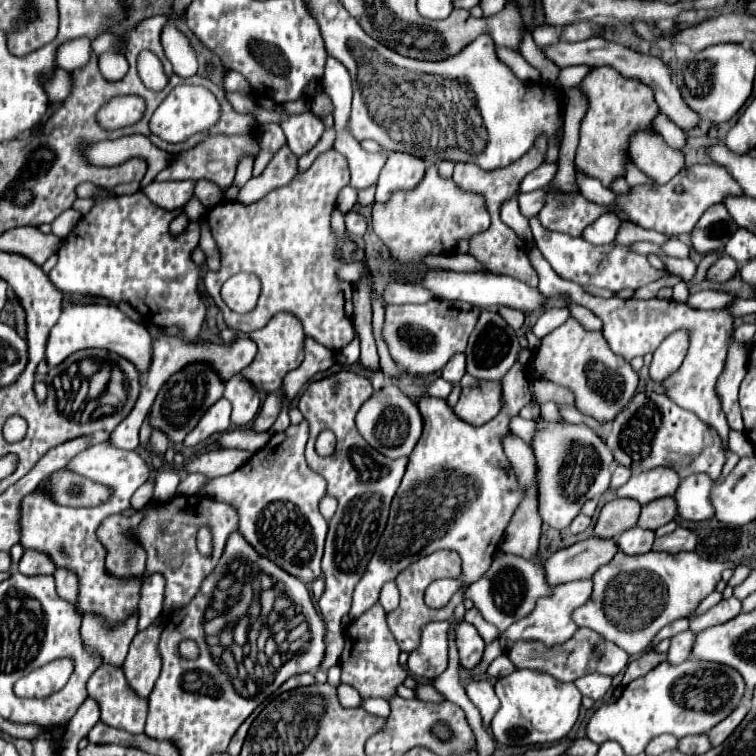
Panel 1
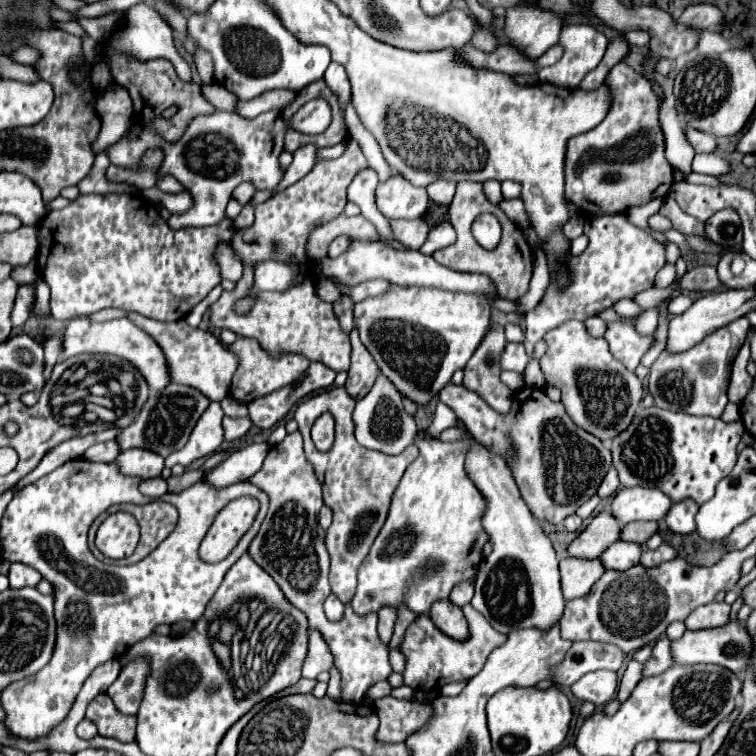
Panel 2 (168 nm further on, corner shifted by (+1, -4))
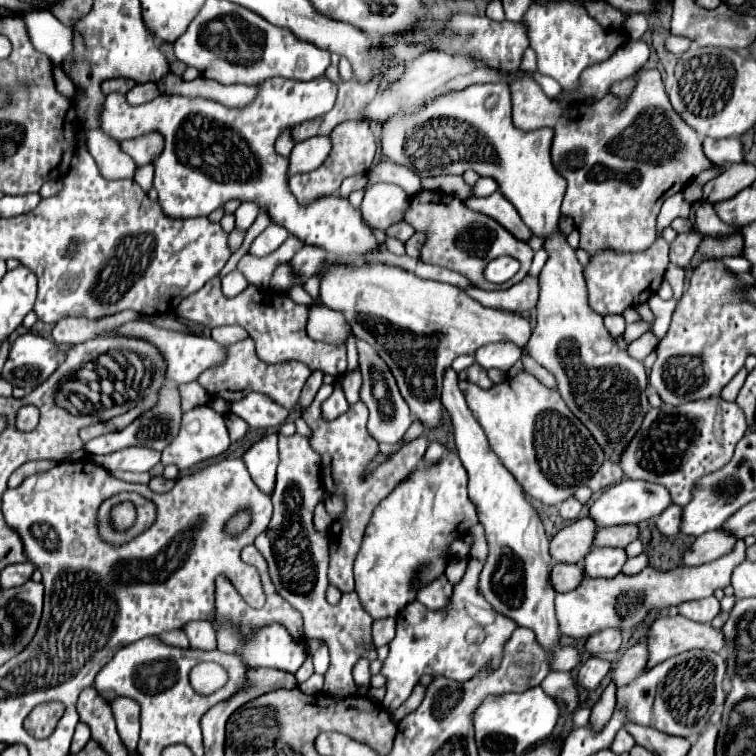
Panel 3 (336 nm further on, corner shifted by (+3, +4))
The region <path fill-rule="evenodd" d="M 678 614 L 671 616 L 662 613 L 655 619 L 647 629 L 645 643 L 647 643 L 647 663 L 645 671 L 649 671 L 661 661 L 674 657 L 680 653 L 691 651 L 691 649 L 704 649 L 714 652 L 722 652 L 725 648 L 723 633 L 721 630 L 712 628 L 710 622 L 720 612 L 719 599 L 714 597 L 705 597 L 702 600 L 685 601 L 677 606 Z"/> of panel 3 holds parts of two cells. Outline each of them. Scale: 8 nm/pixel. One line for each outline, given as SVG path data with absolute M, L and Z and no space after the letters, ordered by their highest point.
M713 594L702 600L679 603L677 611L678 614L687 617L695 623L710 624L714 617L721 612L721 609L719 599L716 599Z
M662 613L655 619L647 629L645 635L645 643L647 643L647 663L645 671L649 671L661 661L674 657L680 653L691 651L691 649L704 649L714 652L722 652L725 648L723 633L721 630L712 628L710 624L695 623L694 621L676 614L671 616Z

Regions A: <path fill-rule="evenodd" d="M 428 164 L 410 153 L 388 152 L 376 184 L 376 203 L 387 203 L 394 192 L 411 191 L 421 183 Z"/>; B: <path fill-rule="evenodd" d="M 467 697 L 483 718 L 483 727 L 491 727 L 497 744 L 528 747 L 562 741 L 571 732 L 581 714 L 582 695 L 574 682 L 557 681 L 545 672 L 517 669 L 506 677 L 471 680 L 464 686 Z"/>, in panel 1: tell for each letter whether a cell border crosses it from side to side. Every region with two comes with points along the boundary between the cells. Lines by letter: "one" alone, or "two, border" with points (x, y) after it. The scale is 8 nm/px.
A: one
B: two, border (494, 681), (493, 690), (499, 704), (490, 720), (490, 725)

